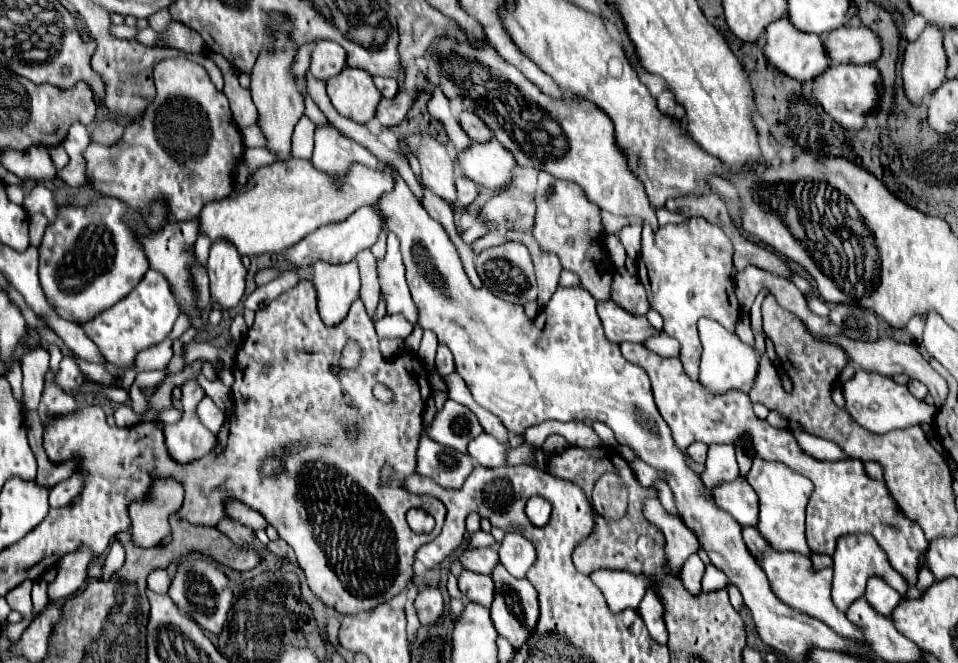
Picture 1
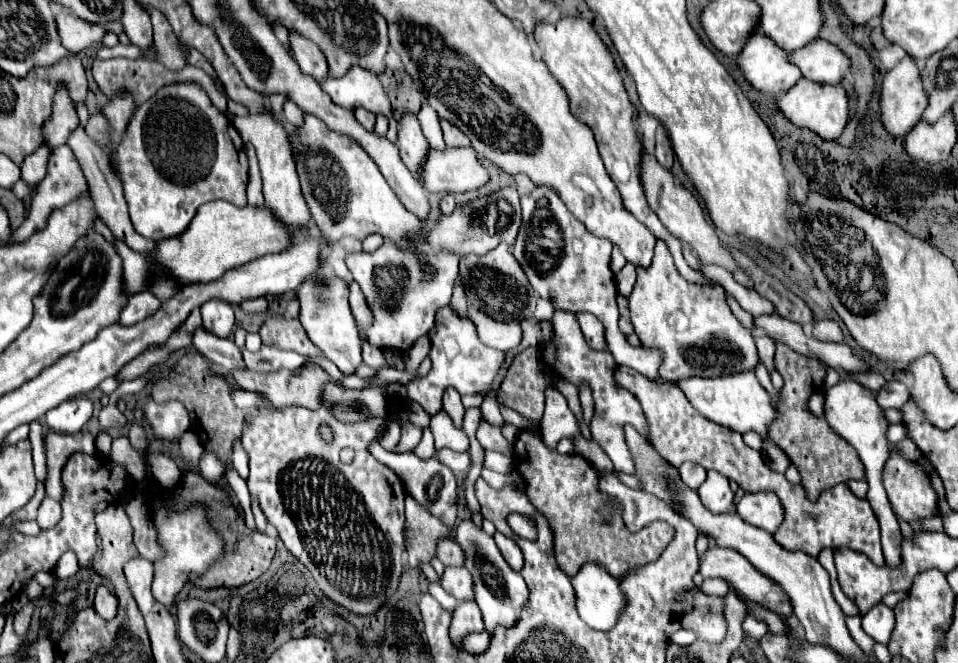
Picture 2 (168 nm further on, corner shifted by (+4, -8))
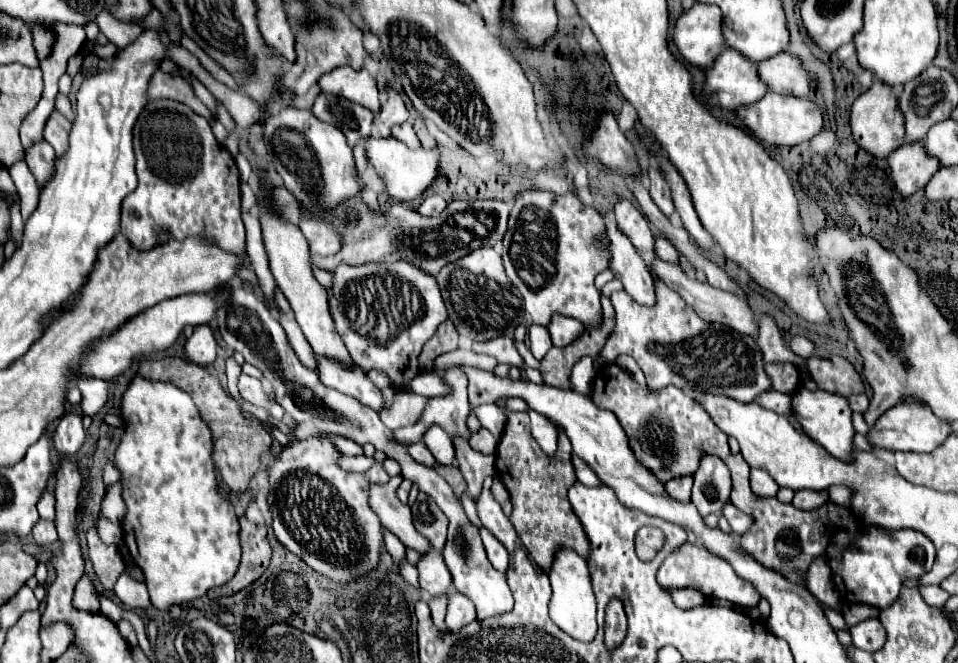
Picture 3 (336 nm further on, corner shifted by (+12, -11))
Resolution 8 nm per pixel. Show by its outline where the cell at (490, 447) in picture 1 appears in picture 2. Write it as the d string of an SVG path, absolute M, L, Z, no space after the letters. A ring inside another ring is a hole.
M439 450L439 460L449 466L455 474L467 474L471 468L471 454L465 452L453 452L453 450Z

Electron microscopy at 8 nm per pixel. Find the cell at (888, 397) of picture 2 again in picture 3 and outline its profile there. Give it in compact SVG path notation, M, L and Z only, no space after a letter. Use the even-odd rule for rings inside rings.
M865 393L849 395L849 397L847 397L847 401L849 401L849 407L851 407L853 411L857 411L857 413L865 413L865 411L867 411L867 407L869 407L869 399L867 399L867 395L865 395Z

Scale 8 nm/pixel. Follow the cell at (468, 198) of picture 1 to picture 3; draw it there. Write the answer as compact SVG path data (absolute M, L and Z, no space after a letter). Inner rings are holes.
M429 195L421 205L419 205L419 213L421 215L439 215L441 211L445 209L445 199L443 197L439 197L439 195Z

